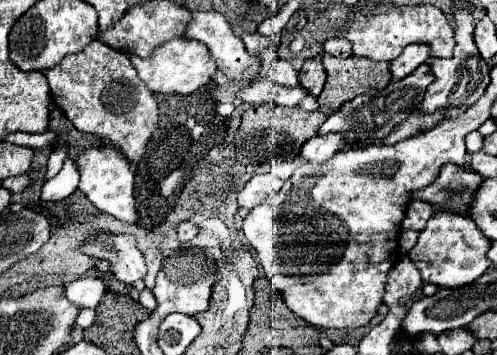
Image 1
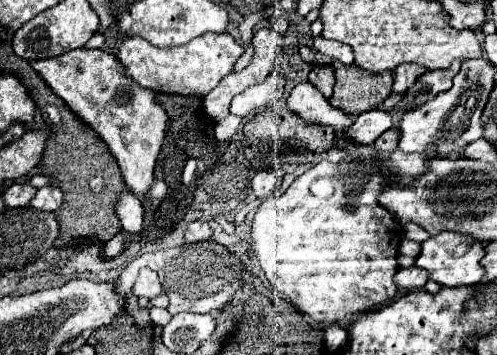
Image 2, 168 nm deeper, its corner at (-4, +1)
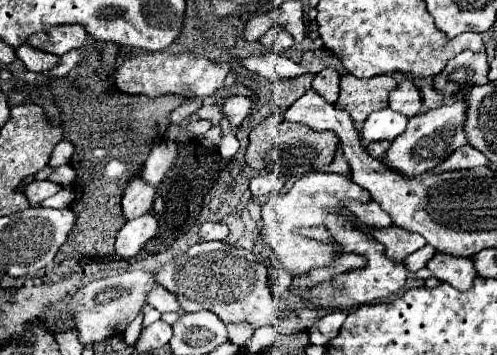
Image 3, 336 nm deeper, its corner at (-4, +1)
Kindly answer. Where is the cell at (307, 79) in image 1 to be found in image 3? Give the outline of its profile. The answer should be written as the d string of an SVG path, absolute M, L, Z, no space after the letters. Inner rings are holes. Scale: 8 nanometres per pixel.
M325 69L321 73L315 75L313 79L313 89L329 103L335 103L339 97L339 79L341 75L337 73L337 69Z

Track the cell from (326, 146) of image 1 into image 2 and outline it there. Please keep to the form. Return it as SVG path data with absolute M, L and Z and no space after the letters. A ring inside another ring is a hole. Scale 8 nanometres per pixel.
M383 109L365 111L357 117L357 121L351 125L351 129L345 133L345 139L355 145L369 145L373 143L383 131L393 127L391 113Z

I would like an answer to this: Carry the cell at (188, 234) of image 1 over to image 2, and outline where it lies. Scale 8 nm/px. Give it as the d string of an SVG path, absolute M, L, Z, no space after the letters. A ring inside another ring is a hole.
M193 221L193 223L189 223L189 227L187 227L187 231L185 231L185 241L187 243L195 243L195 241L205 241L205 239L209 239L211 237L211 227L209 227L209 223L205 223L205 221Z

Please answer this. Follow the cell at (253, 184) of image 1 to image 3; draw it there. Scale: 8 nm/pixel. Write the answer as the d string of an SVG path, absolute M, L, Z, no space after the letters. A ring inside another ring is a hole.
M263 171L263 173L259 173L257 177L251 179L249 191L251 191L253 197L263 197L263 195L269 195L273 191L281 191L283 185L285 185L285 181L277 173Z

